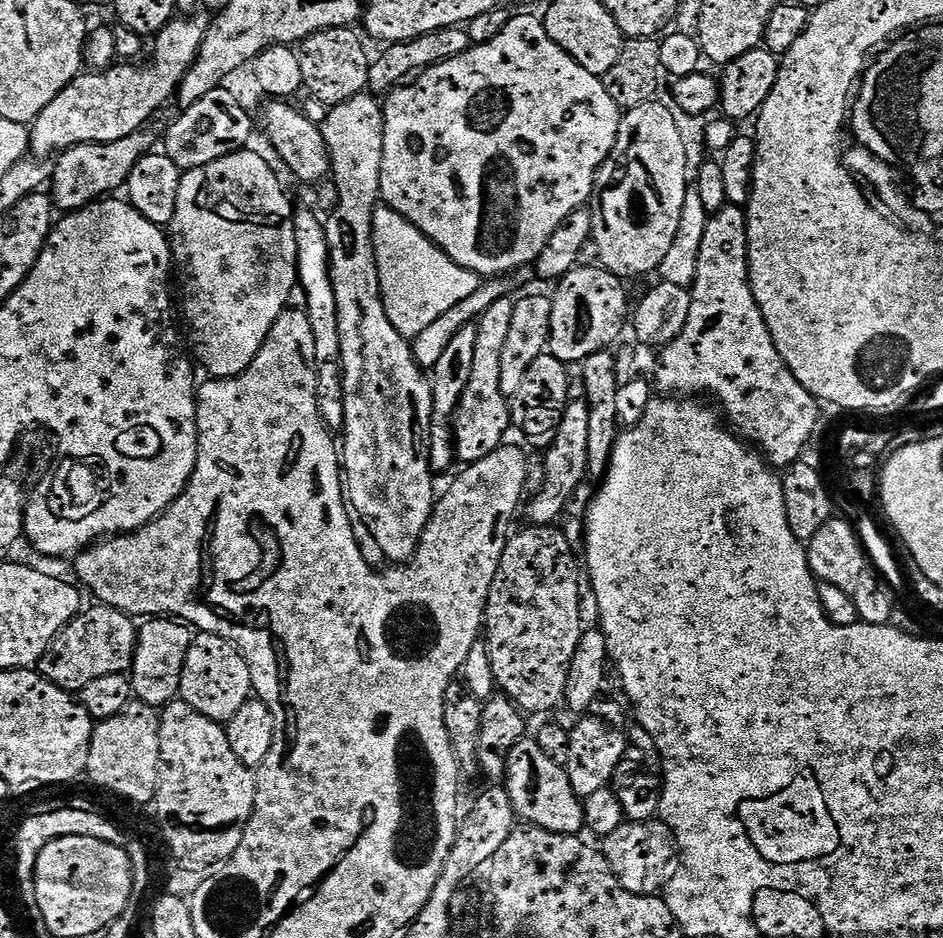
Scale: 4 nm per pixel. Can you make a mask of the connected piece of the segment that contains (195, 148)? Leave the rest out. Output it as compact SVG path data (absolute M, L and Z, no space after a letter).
M228 86L210 90L210 94L206 94L198 102L187 105L183 111L184 113L169 126L168 133L162 136L164 155L170 157L181 170L201 168L251 145L248 143L252 140L252 116Z

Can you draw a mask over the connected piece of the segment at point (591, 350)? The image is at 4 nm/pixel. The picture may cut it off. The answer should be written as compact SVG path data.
M602 266L574 267L561 279L562 292L553 297L549 353L565 364L582 363L590 355L610 347L620 336L628 314L628 294L625 281Z

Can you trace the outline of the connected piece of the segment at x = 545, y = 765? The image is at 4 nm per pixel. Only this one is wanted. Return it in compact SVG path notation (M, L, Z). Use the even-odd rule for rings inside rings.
M525 736L508 753L506 789L515 815L531 827L542 828L563 836L579 835L585 829L583 799L576 795L567 767L560 765L539 746L537 739Z

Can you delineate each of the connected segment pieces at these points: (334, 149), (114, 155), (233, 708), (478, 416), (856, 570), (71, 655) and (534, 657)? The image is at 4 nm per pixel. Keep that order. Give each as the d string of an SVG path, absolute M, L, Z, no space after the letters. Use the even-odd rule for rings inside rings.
M361 94L350 98L350 102L342 102L338 106L327 109L328 117L322 120L320 132L324 136L324 141L328 147L328 158L330 161L331 179L336 179L336 192L340 195L340 205L332 212L332 217L326 220L324 225L325 236L328 239L329 254L331 256L331 273L333 290L336 291L337 298L337 316L338 330L341 334L341 360L343 367L343 380L345 396L345 420L346 423L342 429L344 444L342 440L342 468L346 473L346 496L354 509L355 515L360 516L368 523L368 528L372 531L372 536L376 539L376 544L380 547L382 555L393 565L400 566L412 559L416 555L416 547L420 544L422 534L426 530L429 520L432 516L429 513L428 505L428 468L424 468L424 448L420 445L424 442L422 434L416 431L416 400L431 401L432 386L425 369L416 362L413 352L413 345L409 343L405 336L390 322L390 318L384 309L384 299L380 297L380 275L378 274L378 262L376 261L376 247L372 237L372 223L376 209L381 203L380 179L382 178L382 166L384 165L384 110L381 101L372 94Z
M145 126L139 132L130 134L113 144L82 144L63 150L53 163L50 188L53 188L53 207L61 213L70 214L77 206L84 206L93 198L104 198L125 187L130 178L130 170L134 170L134 162L153 151L158 144L158 136ZM91 196L96 196L92 197ZM77 200L77 204L76 204Z
M200 632L193 639L186 654L185 666L182 670L179 699L184 700L198 714L227 725L238 710L253 695L252 672L244 661L244 654L237 650L236 645L223 640L213 632Z
M511 299L496 301L478 319L478 346L474 346L474 370L469 382L472 388L466 386L460 400L464 412L456 409L454 417L456 448L464 448L464 456L476 456L476 448L484 452L484 448L492 448L492 444L501 447L505 443L504 427L509 427L510 424L510 400L499 388L499 376L502 370L502 348L506 345L506 336L510 332L514 308Z
M844 524L826 526L818 538L809 540L806 551L813 575L823 583L826 581L840 588L852 600L859 614L857 617L863 623L874 625L892 621L892 612L888 607L889 599L872 582L870 574L862 564L862 556L858 552L854 536Z
M97 603L96 608L85 607L66 625L38 664L38 671L44 679L63 692L79 694L90 682L106 678L106 674L128 674L136 656L138 624L127 612Z
M527 526L520 533L509 535L508 545L502 554L502 562L498 566L498 574L492 583L488 595L488 610L486 613L486 645L489 650L490 662L493 666L495 687L503 695L509 696L512 703L525 714L531 712L548 712L551 708L561 707L564 691L568 685L568 675L572 669L572 659L580 645L582 627L580 628L580 572L576 569L576 556L572 553L572 544L556 529L556 526Z

